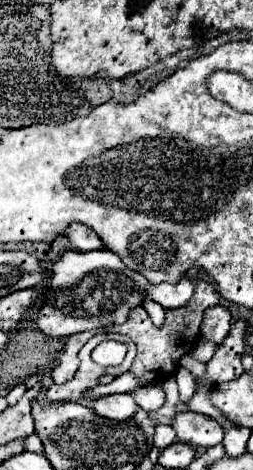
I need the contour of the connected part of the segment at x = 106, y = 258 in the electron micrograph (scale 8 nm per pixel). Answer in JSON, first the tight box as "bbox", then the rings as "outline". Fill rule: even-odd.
{"bbox":[37,249,195,337],"outline":[[[109,249],[79,253],[67,251],[55,265],[49,283],[47,299],[39,311],[37,325],[45,335],[69,337],[87,329],[99,329],[115,323],[125,323],[129,311],[143,305],[145,299],[157,301],[165,311],[185,307],[195,293],[195,283],[183,277],[179,283],[159,283],[151,285],[141,273],[131,271],[123,261]]]}

